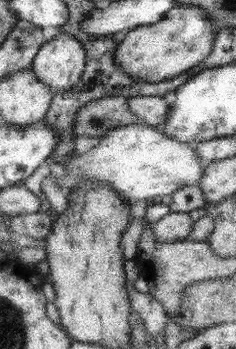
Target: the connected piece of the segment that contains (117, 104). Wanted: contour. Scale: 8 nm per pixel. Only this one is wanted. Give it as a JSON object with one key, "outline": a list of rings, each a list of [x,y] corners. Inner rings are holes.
{"outline":[[[99,96],[81,107],[75,117],[73,132],[80,136],[99,138],[113,127],[137,123],[137,116],[127,108],[123,96]]]}

